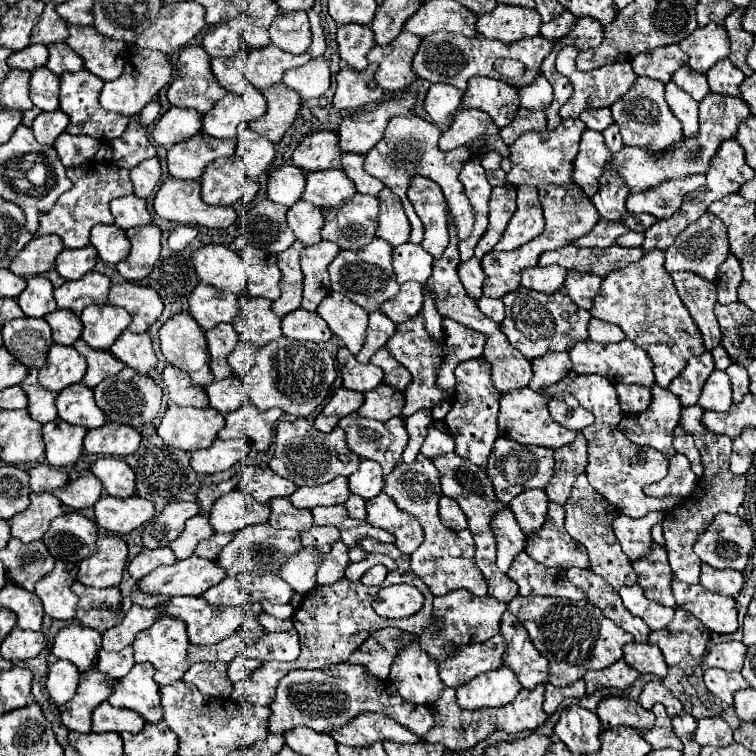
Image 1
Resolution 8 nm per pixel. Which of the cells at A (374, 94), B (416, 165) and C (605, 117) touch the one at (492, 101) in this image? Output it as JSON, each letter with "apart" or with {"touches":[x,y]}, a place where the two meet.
{"A":"apart","B":"apart","C":"apart"}

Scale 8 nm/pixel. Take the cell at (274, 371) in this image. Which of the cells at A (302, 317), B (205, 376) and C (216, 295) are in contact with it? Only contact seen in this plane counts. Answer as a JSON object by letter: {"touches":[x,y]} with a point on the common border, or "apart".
{"A":{"touches":[302,340]},"B":"apart","C":"apart"}

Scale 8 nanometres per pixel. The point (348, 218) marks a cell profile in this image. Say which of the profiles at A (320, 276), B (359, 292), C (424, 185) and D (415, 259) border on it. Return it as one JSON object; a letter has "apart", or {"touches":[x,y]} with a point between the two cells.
{"A":{"touches":[333,242]},"B":{"touches":[359,249]},"C":"apart","D":"apart"}

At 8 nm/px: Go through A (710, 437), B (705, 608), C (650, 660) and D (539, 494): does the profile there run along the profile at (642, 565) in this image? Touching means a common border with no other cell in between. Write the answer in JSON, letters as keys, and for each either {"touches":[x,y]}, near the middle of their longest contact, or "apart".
{"A":{"touches":[668,561]},"B":{"touches":[671,592]},"C":"apart","D":"apart"}

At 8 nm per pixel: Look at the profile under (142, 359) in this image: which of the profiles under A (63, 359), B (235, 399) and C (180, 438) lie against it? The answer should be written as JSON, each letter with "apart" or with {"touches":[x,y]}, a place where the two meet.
{"A":"apart","B":"apart","C":"apart"}

